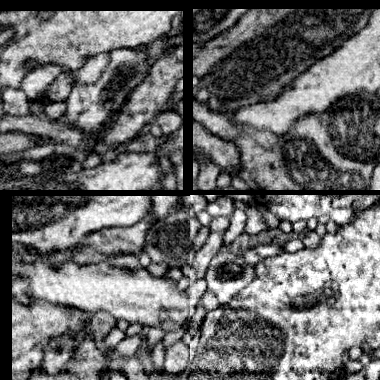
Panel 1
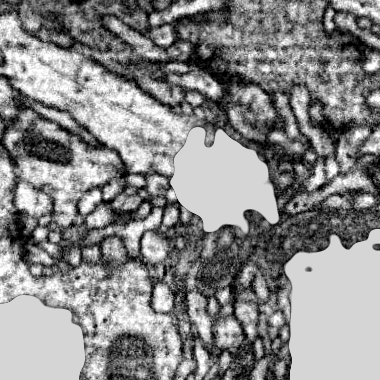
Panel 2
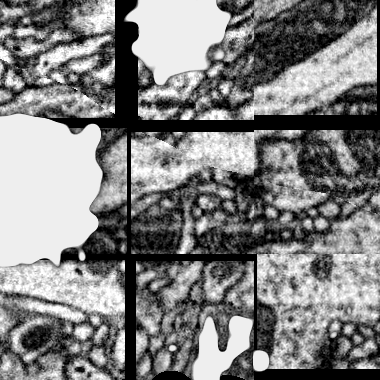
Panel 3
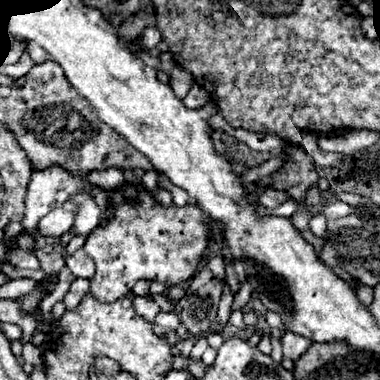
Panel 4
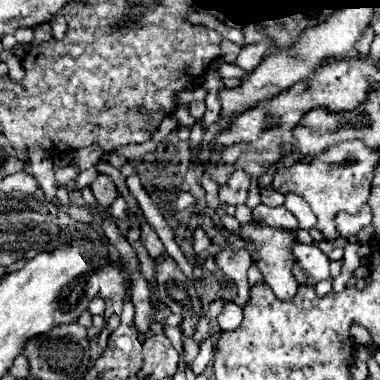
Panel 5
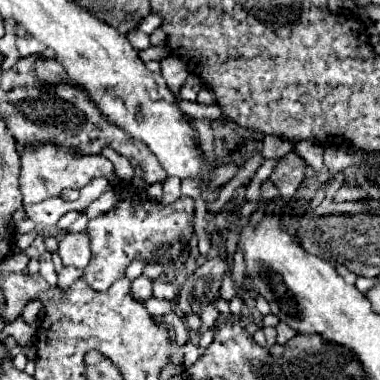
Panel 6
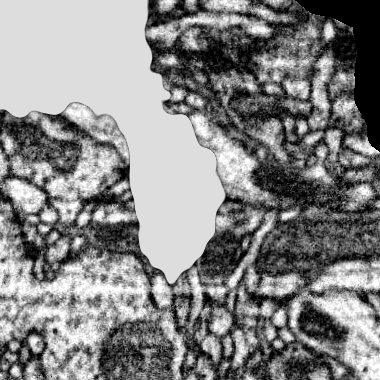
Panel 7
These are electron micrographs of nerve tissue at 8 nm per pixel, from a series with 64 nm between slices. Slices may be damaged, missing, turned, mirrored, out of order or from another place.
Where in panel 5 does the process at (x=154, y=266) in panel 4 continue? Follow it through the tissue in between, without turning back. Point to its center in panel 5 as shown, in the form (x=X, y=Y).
(x=270, y=248)

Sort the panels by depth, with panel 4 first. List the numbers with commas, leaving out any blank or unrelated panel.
4, 6, 5, 2, 7, 3, 1

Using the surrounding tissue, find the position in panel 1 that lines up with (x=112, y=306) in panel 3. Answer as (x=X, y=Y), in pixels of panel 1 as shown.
(x=138, y=312)

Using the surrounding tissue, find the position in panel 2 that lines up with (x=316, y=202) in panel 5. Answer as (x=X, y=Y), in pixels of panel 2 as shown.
(x=73, y=188)

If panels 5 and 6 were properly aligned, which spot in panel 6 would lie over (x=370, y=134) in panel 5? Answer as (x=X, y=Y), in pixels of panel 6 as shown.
(x=19, y=120)

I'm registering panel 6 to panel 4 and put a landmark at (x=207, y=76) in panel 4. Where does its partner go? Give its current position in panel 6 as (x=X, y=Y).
(x=199, y=65)

